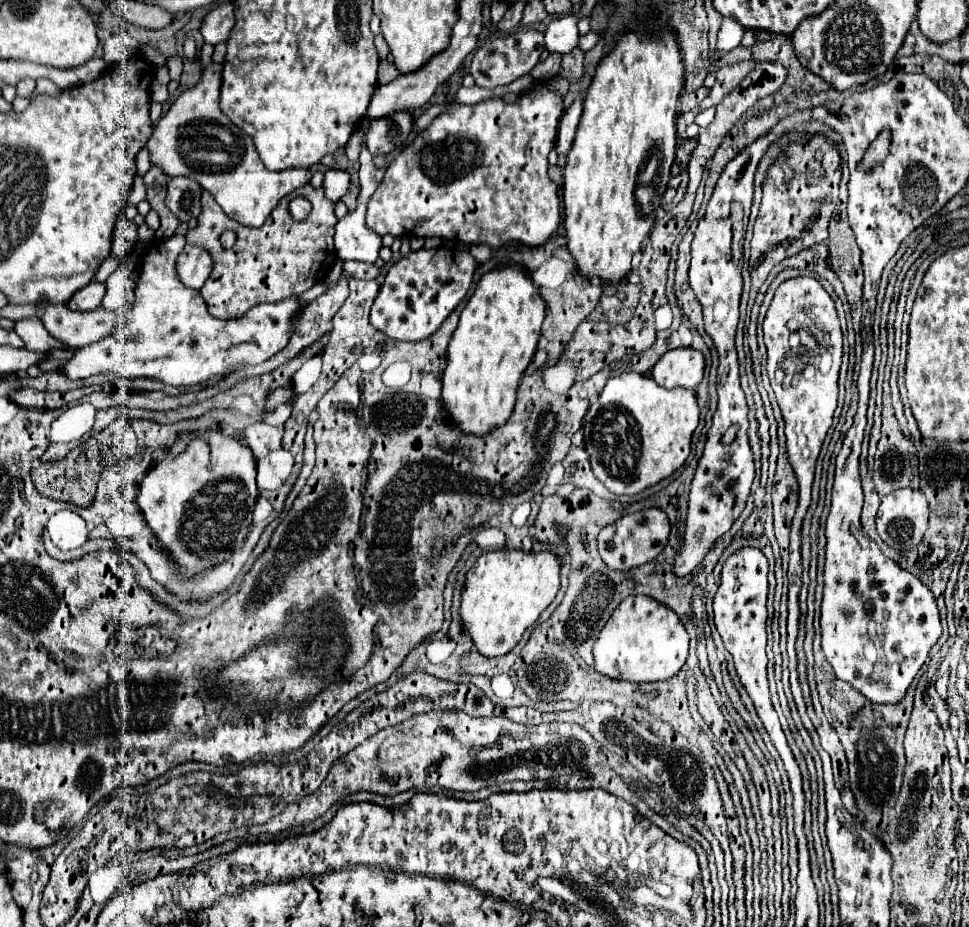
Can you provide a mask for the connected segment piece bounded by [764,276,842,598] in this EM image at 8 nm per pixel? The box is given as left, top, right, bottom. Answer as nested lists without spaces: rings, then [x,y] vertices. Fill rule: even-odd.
[[[808,276],[786,280],[778,286],[774,300],[766,312],[764,320],[764,342],[768,348],[768,376],[770,384],[774,388],[778,406],[782,410],[784,422],[786,422],[786,440],[788,440],[788,458],[794,468],[794,474],[798,478],[800,486],[800,498],[798,498],[798,510],[792,520],[792,532],[790,532],[790,568],[788,568],[788,580],[790,580],[790,594],[788,598],[798,598],[802,588],[802,520],[810,506],[810,492],[814,482],[814,468],[816,460],[822,448],[822,442],[826,438],[826,432],[832,424],[832,414],[836,410],[836,398],[838,398],[838,370],[840,370],[840,358],[842,358],[842,330],[840,320],[834,308],[832,298],[828,292]],[[790,324],[808,324],[810,334],[810,352],[808,352],[808,364],[802,364],[802,358],[792,352],[790,348]],[[784,370],[784,378],[776,380],[776,372]]]

